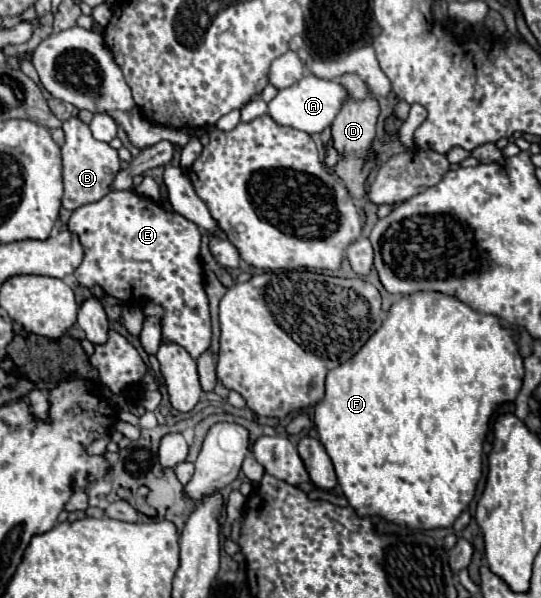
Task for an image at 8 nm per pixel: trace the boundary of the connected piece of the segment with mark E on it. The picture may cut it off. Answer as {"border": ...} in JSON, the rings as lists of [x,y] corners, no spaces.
{"border":[[[120,191],[74,209],[68,229],[78,233],[84,245],[84,261],[74,271],[80,285],[100,285],[118,299],[152,299],[166,305],[164,341],[176,341],[194,359],[210,347],[212,325],[200,263],[200,231],[192,221],[164,211],[144,195]]]}

